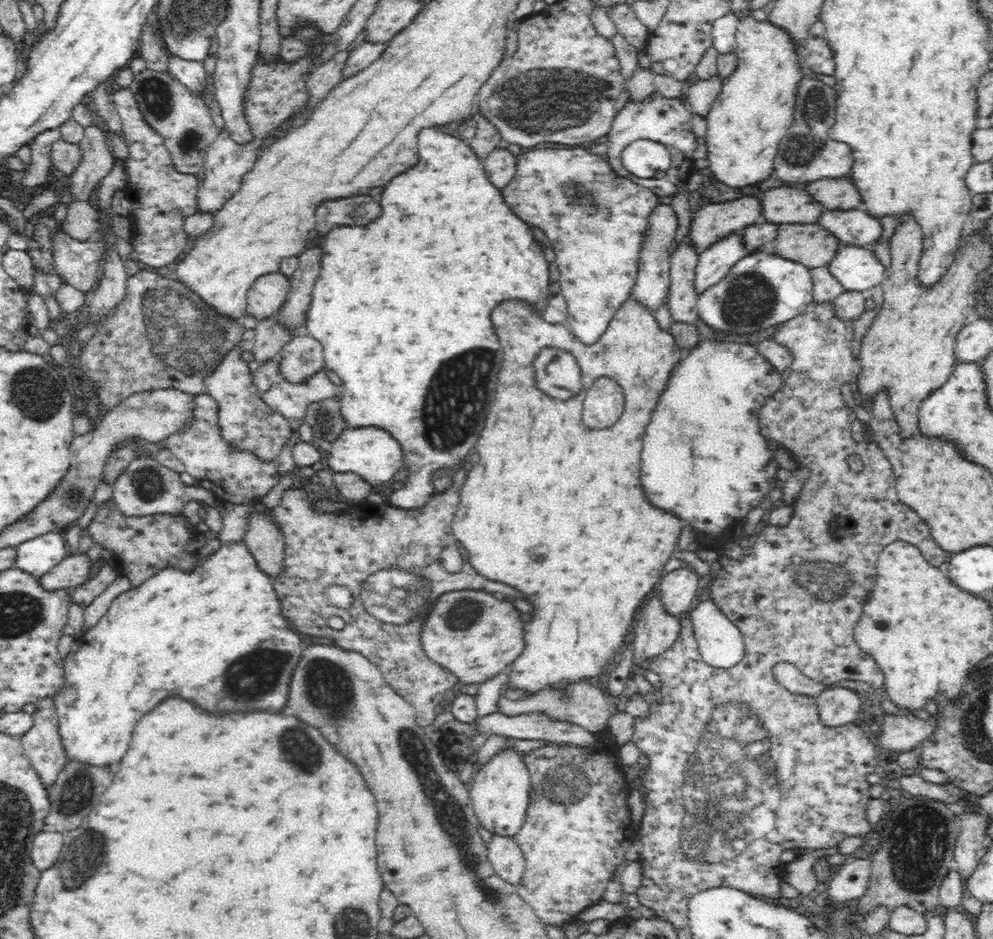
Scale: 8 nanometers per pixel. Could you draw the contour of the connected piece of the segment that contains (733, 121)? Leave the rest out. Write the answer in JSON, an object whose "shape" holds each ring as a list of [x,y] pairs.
{"shape":[[[749,11],[740,15],[735,34],[736,70],[723,81],[718,98],[705,116],[707,130],[704,147],[707,148],[710,178],[714,178],[716,182],[738,188],[766,180],[773,173],[778,146],[794,124],[793,108],[796,106],[798,84],[805,78],[798,61],[798,48],[792,43],[791,35],[786,30],[772,24],[768,19],[758,21]]]}

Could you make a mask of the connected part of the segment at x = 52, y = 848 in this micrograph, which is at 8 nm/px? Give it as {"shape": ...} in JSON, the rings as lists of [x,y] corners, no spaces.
{"shape":[[[46,828],[33,838],[31,859],[39,871],[48,870],[61,856],[62,846],[65,846],[65,835]]]}

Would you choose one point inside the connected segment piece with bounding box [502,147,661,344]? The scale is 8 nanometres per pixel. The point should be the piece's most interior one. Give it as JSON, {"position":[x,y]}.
{"position":[595,285]}

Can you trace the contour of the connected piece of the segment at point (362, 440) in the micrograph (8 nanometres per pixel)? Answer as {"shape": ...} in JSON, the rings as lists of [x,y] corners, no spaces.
{"shape":[[[377,426],[348,427],[343,430],[339,438],[331,442],[331,449],[324,459],[327,459],[328,468],[332,472],[354,472],[373,487],[390,482],[400,470],[404,470],[402,445],[390,433]]]}

